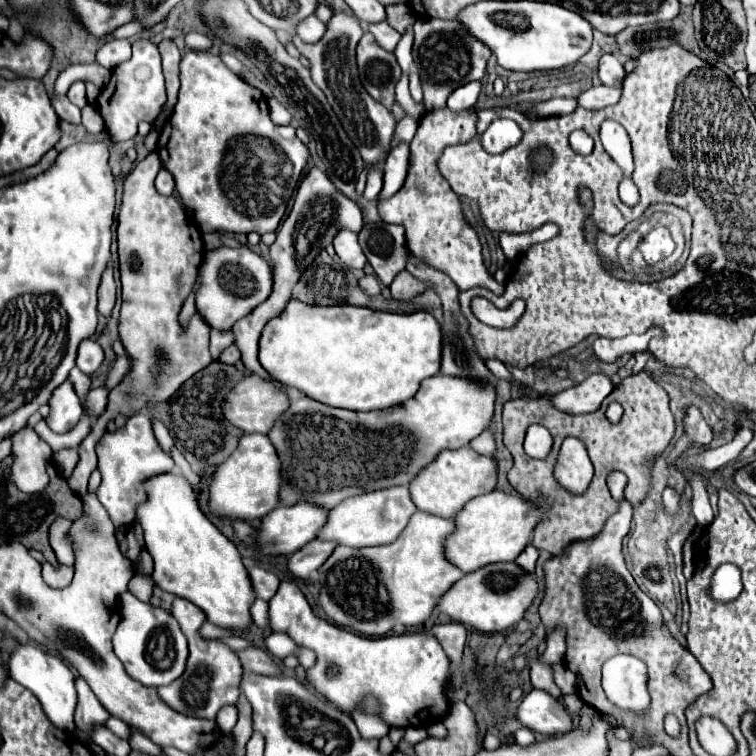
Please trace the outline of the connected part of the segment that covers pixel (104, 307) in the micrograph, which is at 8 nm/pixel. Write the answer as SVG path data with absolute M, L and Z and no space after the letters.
M107 265L101 277L101 285L99 285L99 313L103 317L111 315L111 309L115 305L115 279L113 279L113 265Z

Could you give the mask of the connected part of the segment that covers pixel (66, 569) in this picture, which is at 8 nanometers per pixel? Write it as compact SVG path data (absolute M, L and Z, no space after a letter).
M41 563L43 567L43 579L47 585L51 585L53 589L63 589L67 587L74 576L73 566L61 566L59 571L53 569L49 563Z

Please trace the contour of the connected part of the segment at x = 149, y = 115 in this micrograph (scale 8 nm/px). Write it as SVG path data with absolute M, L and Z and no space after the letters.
M139 39L133 43L133 57L113 69L109 85L101 91L97 99L97 109L105 119L105 131L109 139L117 141L135 137L139 121L153 123L165 101L165 79L161 73L159 51L149 39Z

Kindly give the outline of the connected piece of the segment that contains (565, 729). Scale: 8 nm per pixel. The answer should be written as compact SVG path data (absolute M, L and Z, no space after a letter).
M533 689L523 697L521 707L517 709L517 719L541 735L563 735L571 731L569 711L541 689Z

